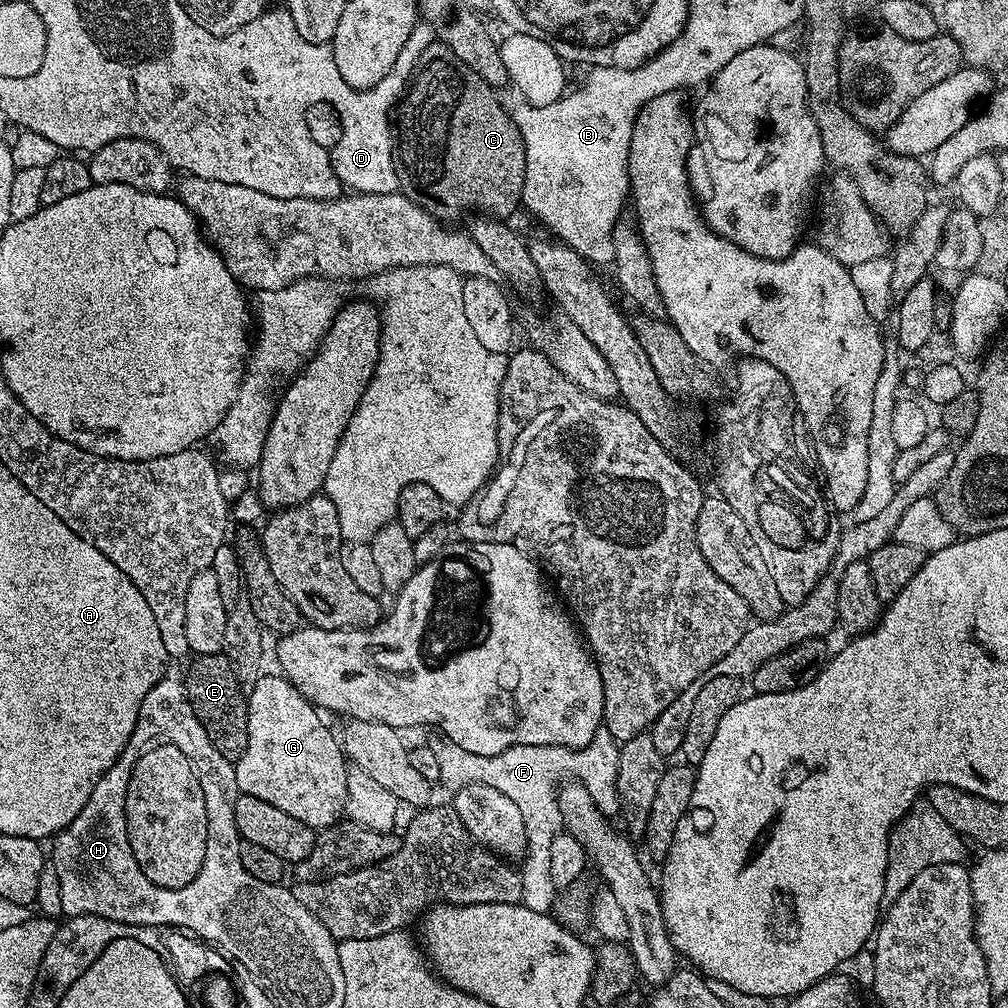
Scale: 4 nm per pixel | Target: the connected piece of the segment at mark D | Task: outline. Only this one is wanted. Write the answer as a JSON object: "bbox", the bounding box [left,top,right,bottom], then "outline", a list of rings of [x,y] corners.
{"bbox":[321,79,399,194],"outline":[[[369,79],[367,85],[351,87],[349,92],[321,97],[321,104],[330,105],[339,114],[342,122],[342,138],[330,150],[335,174],[351,191],[366,194],[386,194],[399,191],[394,151],[394,130],[390,128],[390,108],[396,96],[382,92],[384,79]]]}

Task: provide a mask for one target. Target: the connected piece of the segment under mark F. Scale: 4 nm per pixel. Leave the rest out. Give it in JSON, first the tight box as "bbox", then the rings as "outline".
{"bbox":[430,738,621,913],"outline":[[[440,738],[436,749],[431,749],[430,755],[438,762],[439,783],[445,784],[449,790],[458,789],[464,784],[494,786],[494,790],[506,794],[506,798],[510,798],[510,802],[518,806],[519,812],[522,813],[522,826],[526,826],[528,843],[520,868],[522,878],[520,903],[535,912],[551,913],[558,889],[550,874],[550,846],[554,846],[554,838],[562,831],[560,807],[556,797],[558,785],[564,777],[575,777],[579,783],[586,786],[600,813],[609,818],[615,817],[621,811],[619,792],[616,789],[619,752],[619,747],[613,752],[604,752],[604,748],[592,748],[592,756],[588,756],[583,750],[573,750],[568,756],[560,756],[560,752],[552,752],[546,746],[514,746],[502,754],[483,756],[470,754],[470,750],[462,750],[462,746],[452,743],[447,738]]]}

